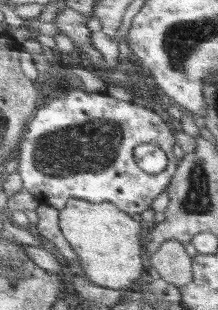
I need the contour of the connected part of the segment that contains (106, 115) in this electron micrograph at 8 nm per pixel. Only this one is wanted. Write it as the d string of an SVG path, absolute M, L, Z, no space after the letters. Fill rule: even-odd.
M74 89L74 91L70 91L68 95L64 95L64 97L60 97L60 99L52 99L50 95L50 103L49 94L46 95L43 104L40 106L39 111L36 112L34 120L29 126L28 134L24 137L24 142L20 144L20 154L18 155L20 157L18 173L24 182L24 189L26 189L29 193L32 193L34 198L40 201L41 204L50 205L59 211L65 209L70 200L82 199L91 203L110 201L119 207L120 210L124 210L124 213L128 213L130 215L134 215L135 213L141 214L143 211L148 210L150 203L152 203L158 195L162 194L162 191L164 191L164 189L166 189L166 185L168 185L168 181L172 179L172 176L175 176L176 163L178 163L178 159L172 155L172 147L174 147L174 145L176 145L176 143L174 143L174 137L172 137L170 129L166 127L166 123L162 121L162 117L160 115L156 115L154 111L150 111L149 108L140 107L140 105L134 103L133 101L128 102L115 99L108 94ZM151 142L154 142L167 156L167 167L161 173L145 173L142 169L137 167L136 161L133 157L133 150L136 147L139 147L139 145L144 143Z

